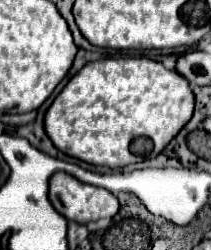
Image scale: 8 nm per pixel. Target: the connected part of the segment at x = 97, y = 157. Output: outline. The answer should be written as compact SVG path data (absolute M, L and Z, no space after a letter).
M145 57L98 60L86 64L54 98L44 118L44 130L60 152L94 166L120 168L158 156L192 118L192 112L194 94L188 88L186 78L176 70L166 70L160 62Z

